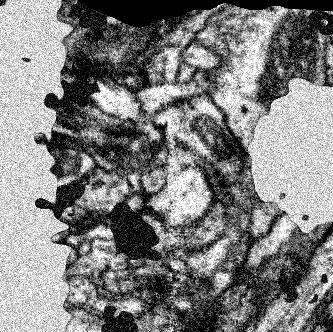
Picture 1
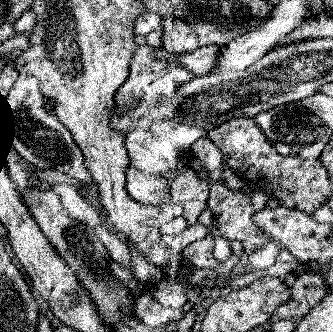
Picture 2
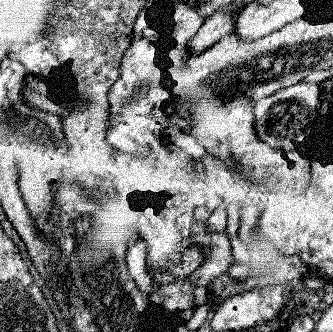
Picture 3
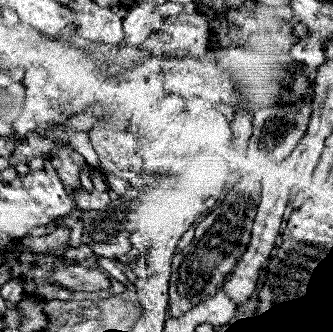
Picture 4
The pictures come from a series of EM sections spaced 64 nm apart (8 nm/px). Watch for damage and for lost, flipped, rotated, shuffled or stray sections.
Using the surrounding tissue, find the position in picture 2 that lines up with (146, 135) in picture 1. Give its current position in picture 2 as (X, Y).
(194, 94)

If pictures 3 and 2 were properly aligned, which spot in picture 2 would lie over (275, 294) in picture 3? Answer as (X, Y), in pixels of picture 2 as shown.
(261, 294)

